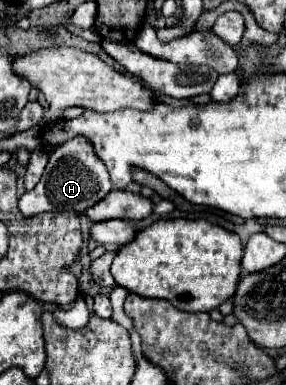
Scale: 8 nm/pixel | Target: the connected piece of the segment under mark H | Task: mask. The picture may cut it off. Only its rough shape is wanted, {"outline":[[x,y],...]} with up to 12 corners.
{"outline":[[83,137],[49,155],[19,211],[81,213],[109,193],[109,173]]}

